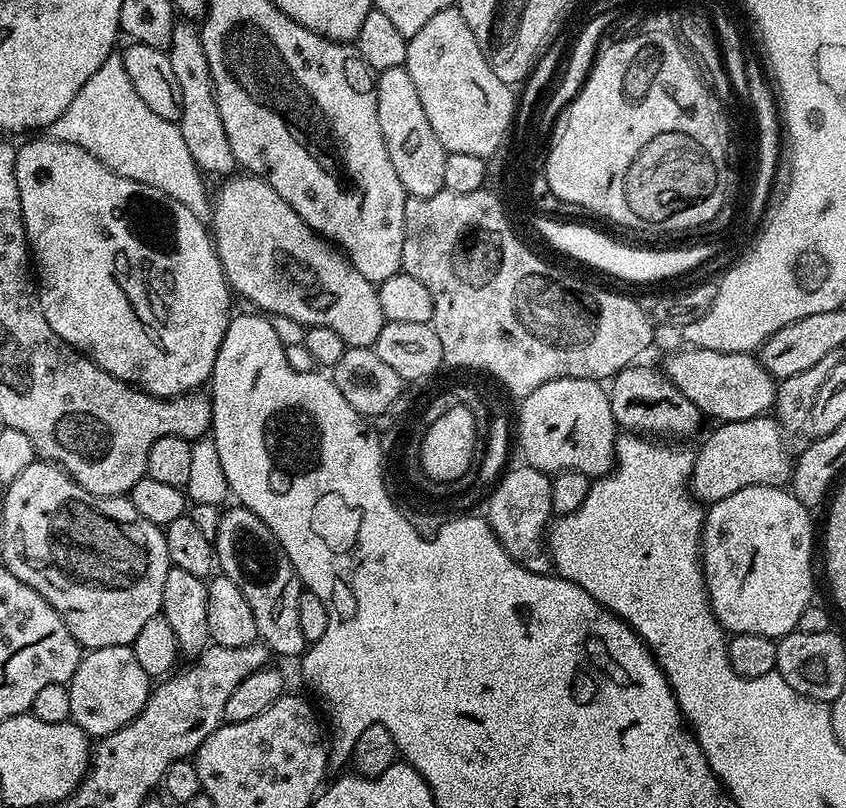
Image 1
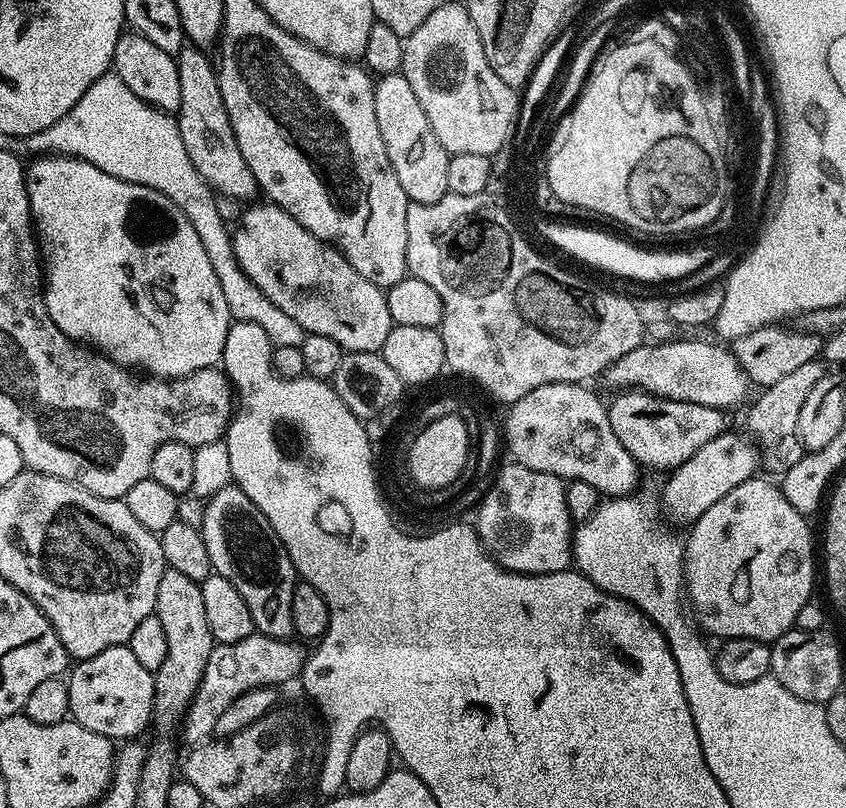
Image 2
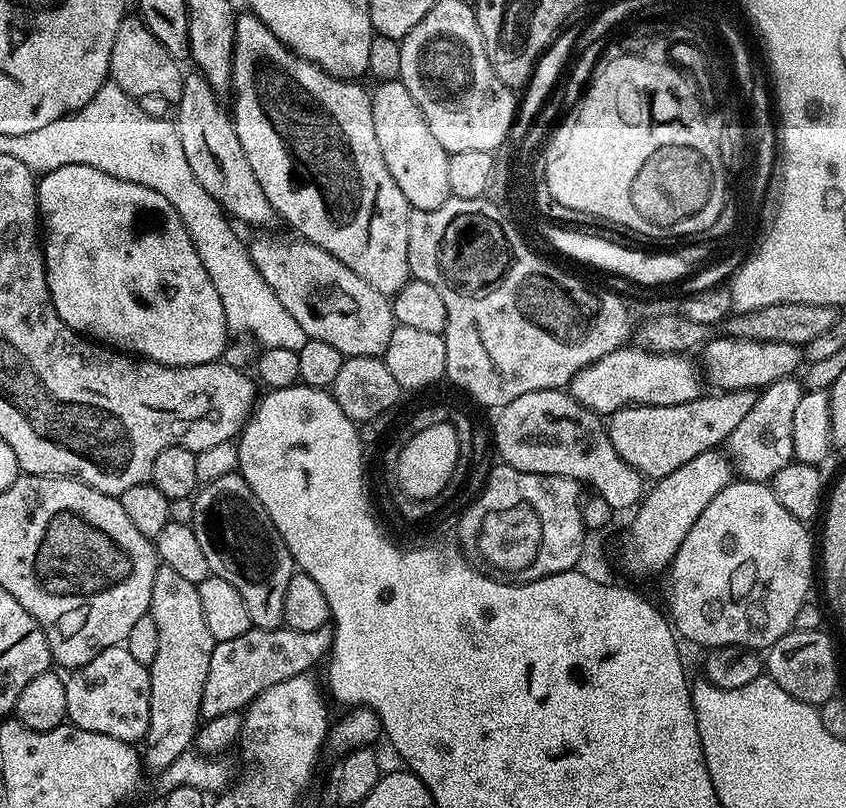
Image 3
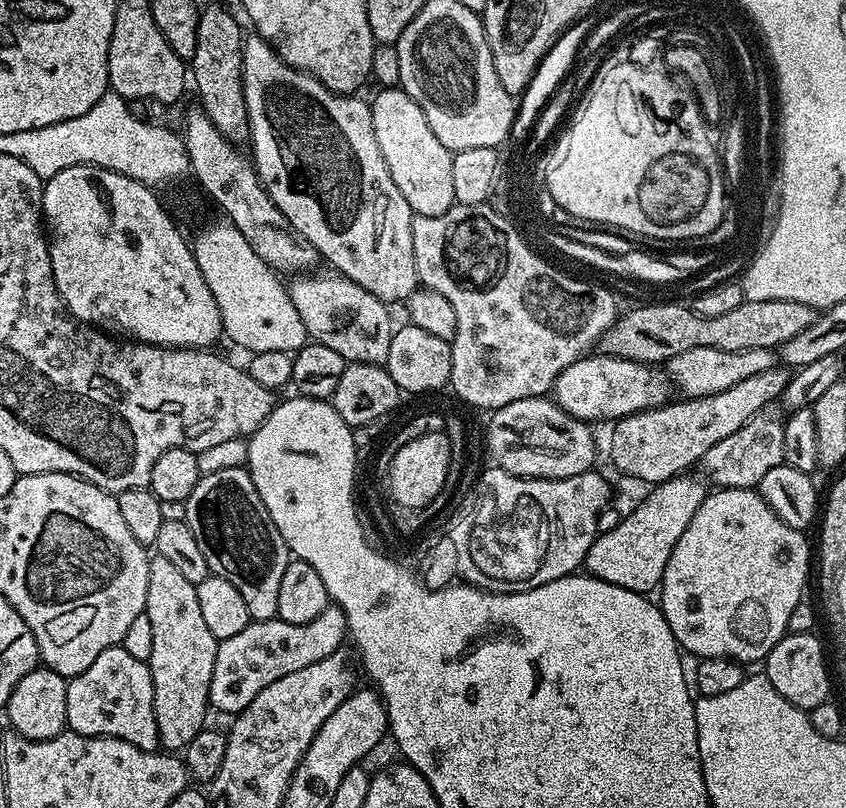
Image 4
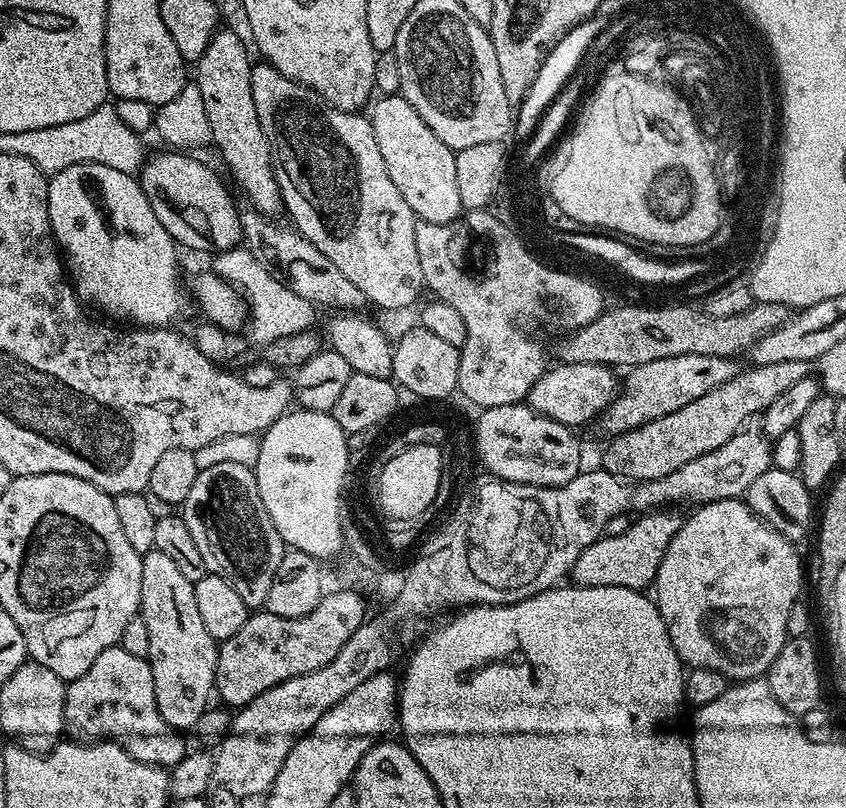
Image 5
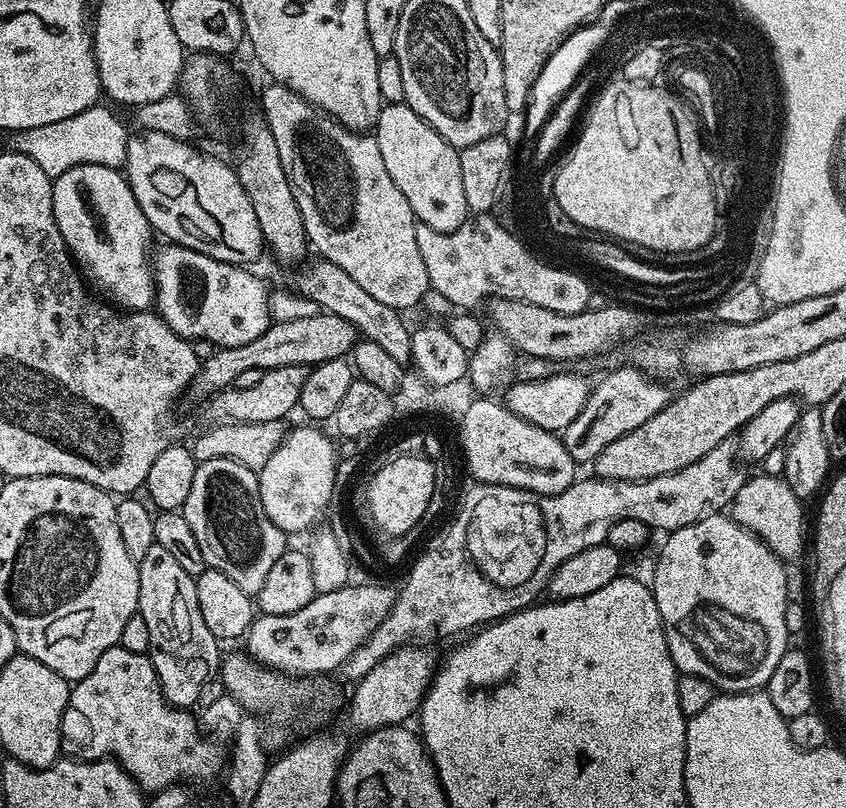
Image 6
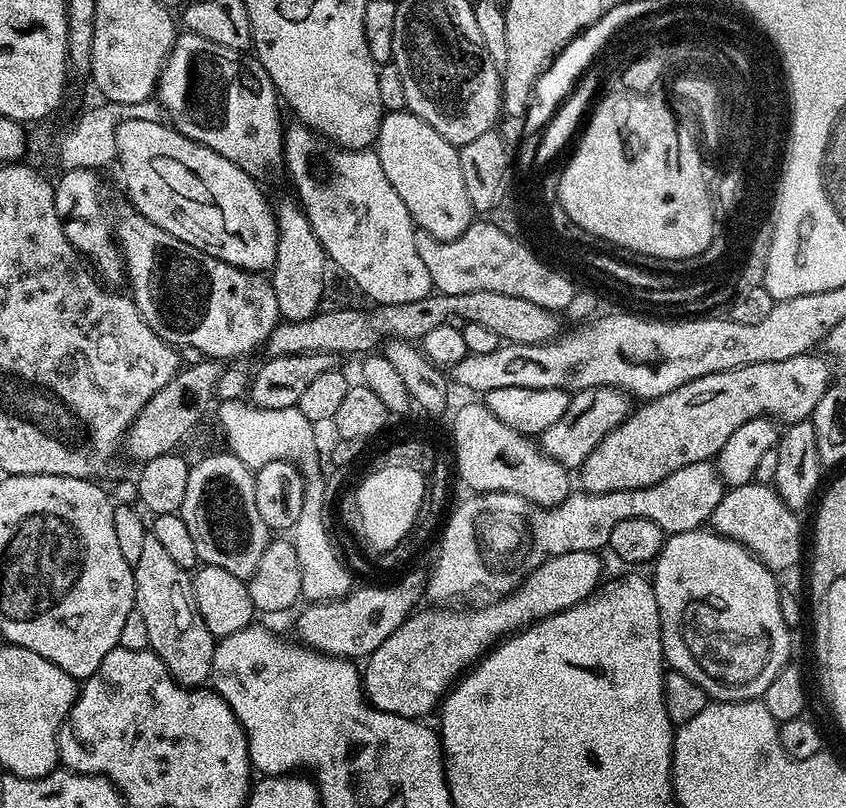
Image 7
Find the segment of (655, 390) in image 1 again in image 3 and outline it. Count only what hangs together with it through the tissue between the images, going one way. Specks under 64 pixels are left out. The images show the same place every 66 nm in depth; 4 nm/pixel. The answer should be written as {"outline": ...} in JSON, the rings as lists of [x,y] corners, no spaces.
{"outline":[[[752,390],[747,392],[717,391],[712,395],[716,396],[704,394],[699,400],[682,402],[678,406],[633,404],[631,408],[613,412],[611,416],[607,417],[606,427],[614,450],[618,450],[618,454],[634,471],[649,481],[655,482],[666,474],[674,474],[674,470],[678,470],[678,466],[683,466],[685,462],[690,462],[690,458],[698,458],[698,454],[719,449],[727,441],[728,436],[734,434],[738,422],[742,422],[742,418],[746,418],[746,414],[750,414],[750,410],[754,410],[757,393]]]}

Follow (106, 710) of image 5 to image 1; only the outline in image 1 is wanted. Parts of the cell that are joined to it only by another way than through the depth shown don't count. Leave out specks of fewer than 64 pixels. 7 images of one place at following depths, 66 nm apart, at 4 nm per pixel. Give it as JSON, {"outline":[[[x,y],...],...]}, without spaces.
{"outline":[[[123,644],[93,648],[81,655],[78,670],[74,670],[67,686],[71,723],[77,724],[89,738],[103,738],[138,718],[154,684],[146,670],[142,670],[138,658],[134,658],[131,647]]]}

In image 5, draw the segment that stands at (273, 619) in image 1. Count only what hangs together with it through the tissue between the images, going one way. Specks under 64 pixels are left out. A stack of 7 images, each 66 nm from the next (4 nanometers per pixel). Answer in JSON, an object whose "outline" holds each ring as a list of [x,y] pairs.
{"outline":[[[238,462],[201,468],[198,478],[194,478],[194,486],[190,486],[190,494],[186,494],[182,515],[209,573],[226,578],[248,609],[263,609],[286,545],[278,530],[274,530],[266,506],[262,506],[255,471]]]}

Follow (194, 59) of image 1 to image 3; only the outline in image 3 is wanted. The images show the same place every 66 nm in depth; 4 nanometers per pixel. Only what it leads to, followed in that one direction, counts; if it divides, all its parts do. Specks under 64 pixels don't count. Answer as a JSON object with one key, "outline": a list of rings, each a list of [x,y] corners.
{"outline":[[[184,72],[182,94],[174,104],[174,123],[186,154],[186,162],[206,194],[218,201],[229,217],[260,228],[256,230],[271,229],[268,227],[278,220],[274,206],[270,206],[270,198],[266,198],[258,178],[254,178],[254,170],[250,170],[250,161],[242,151],[242,142],[238,142],[236,125],[232,123],[229,111],[220,104],[223,104],[221,97],[216,95],[201,72]]]}

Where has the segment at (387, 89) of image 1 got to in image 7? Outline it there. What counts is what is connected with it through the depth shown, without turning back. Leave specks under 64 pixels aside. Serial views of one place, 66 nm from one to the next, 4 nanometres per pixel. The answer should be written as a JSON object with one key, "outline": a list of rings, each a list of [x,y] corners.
{"outline":[[[407,110],[387,113],[380,121],[374,151],[382,162],[382,170],[386,170],[386,178],[390,178],[390,186],[394,186],[394,190],[398,190],[398,198],[406,202],[406,210],[412,215],[412,222],[419,231],[428,232],[439,240],[453,240],[473,224],[474,213],[466,194],[466,182],[462,182],[457,145],[446,142],[446,138],[442,138],[442,134],[438,134],[438,130],[434,130],[425,120]]]}

